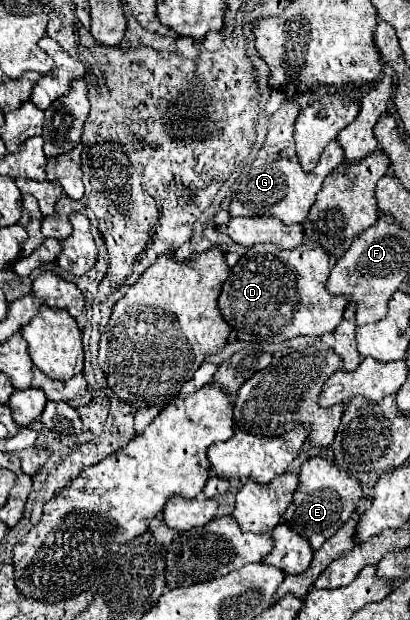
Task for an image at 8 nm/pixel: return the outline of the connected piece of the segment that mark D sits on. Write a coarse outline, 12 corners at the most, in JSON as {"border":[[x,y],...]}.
{"border":[[318,242],[254,244],[218,306],[236,338],[322,336],[348,296]]}

